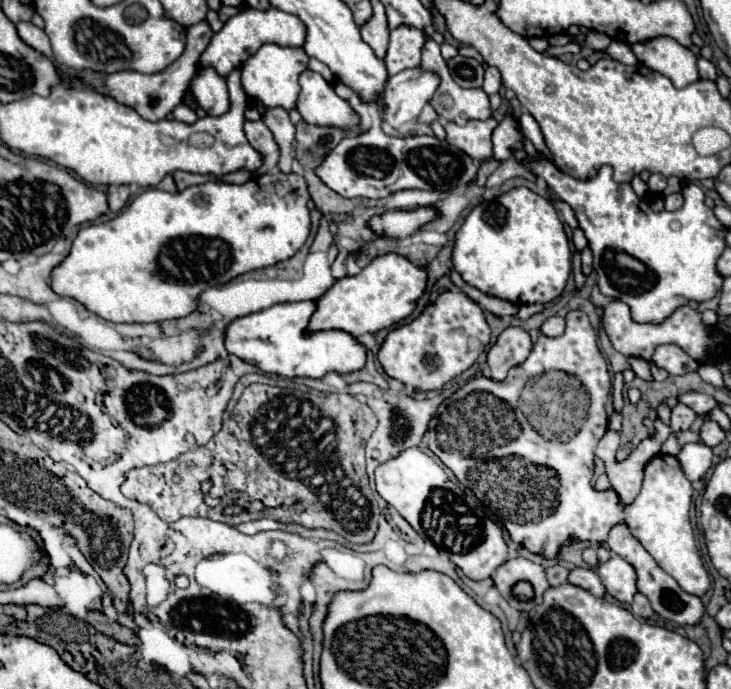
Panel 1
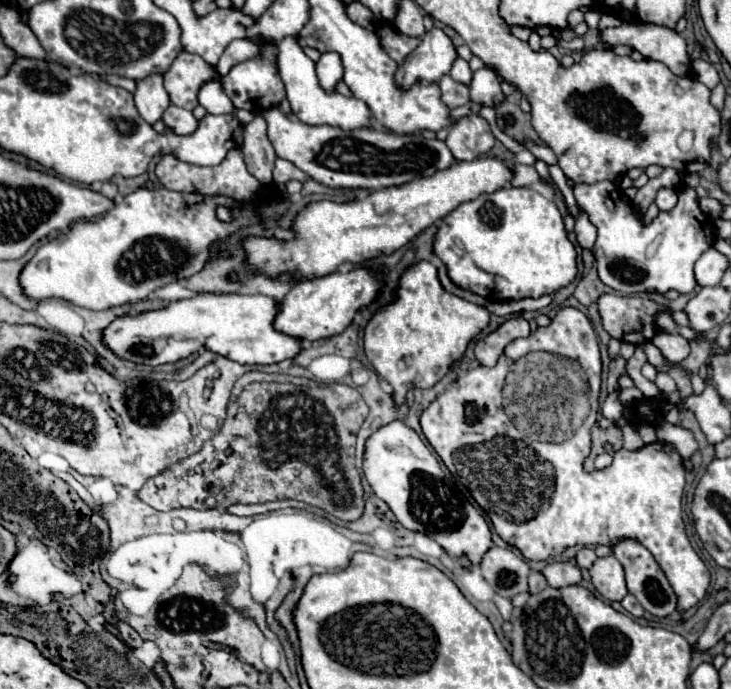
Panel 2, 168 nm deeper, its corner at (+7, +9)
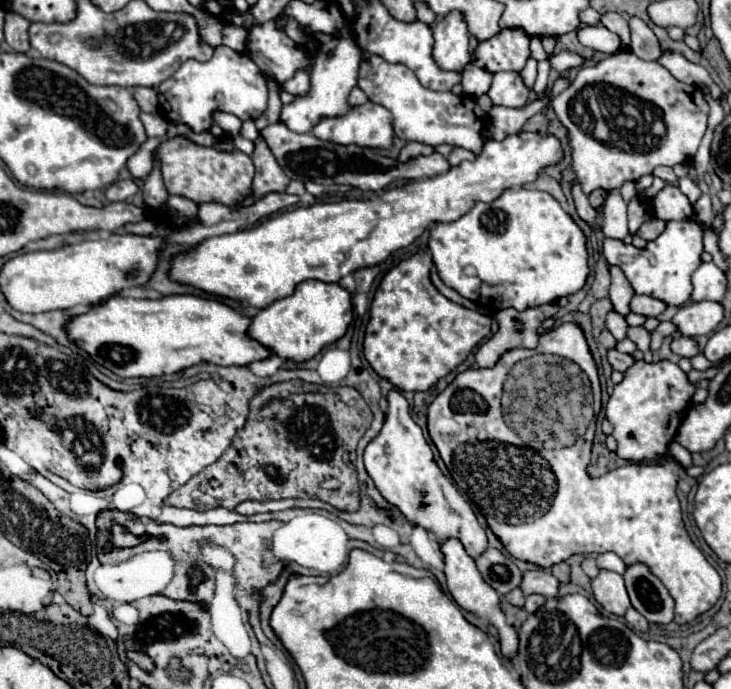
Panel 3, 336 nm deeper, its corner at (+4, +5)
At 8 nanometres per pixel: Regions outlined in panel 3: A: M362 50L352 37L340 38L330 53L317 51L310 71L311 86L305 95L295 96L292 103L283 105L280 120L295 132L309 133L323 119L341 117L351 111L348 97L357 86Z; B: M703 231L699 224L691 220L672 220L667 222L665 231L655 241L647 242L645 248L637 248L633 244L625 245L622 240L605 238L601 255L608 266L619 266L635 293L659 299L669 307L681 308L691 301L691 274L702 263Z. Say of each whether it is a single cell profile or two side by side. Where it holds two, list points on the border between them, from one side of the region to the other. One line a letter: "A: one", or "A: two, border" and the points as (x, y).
A: one
B: one

